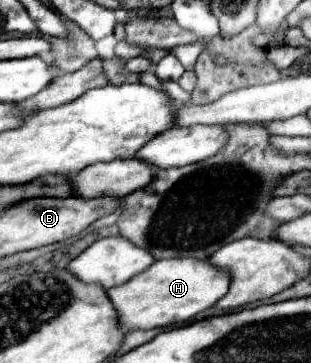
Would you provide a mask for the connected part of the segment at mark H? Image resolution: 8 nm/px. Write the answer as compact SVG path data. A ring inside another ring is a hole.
M174 258L158 260L146 272L140 272L126 284L110 288L108 300L112 300L118 312L118 324L124 330L150 330L164 328L178 322L186 322L196 314L208 310L228 292L230 276L226 270L214 268L206 260Z

